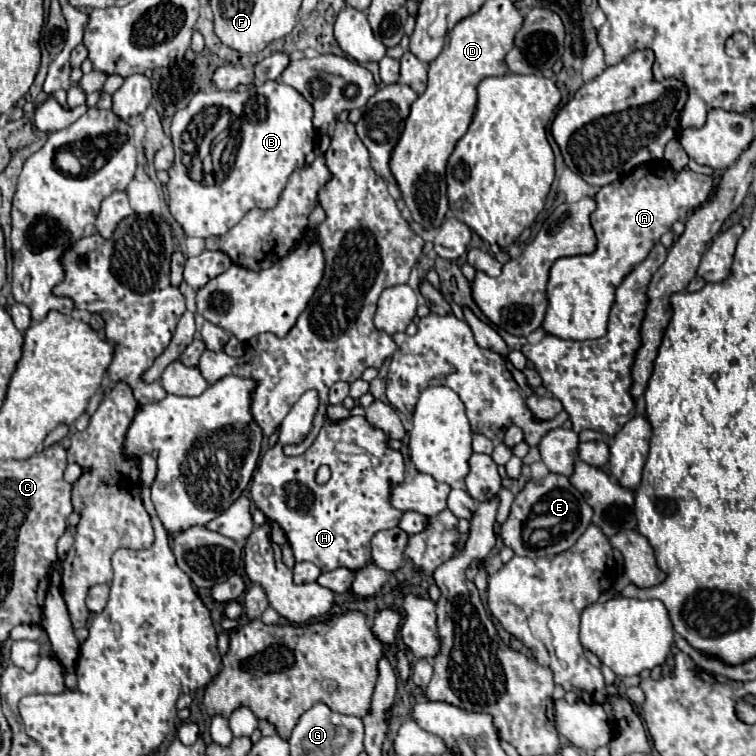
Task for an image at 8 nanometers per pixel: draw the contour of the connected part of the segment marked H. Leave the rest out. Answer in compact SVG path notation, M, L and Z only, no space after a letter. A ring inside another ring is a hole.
M348 417L340 423L332 423L330 419L320 429L320 435L316 437L314 445L298 457L286 457L282 453L280 443L266 451L256 473L252 475L252 499L256 507L272 521L276 521L294 551L296 561L312 561L322 571L334 571L338 567L346 567L350 571L360 571L360 567L366 567L372 561L370 555L370 541L376 531L396 527L402 511L394 509L390 503L390 489L396 483L404 481L404 457L400 451L394 451L388 447L388 437L372 427L366 417ZM320 465L328 465L332 471L332 477L328 483L318 485L316 483L316 469Z

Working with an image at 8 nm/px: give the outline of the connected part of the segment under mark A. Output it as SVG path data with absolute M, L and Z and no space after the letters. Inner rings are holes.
M666 161L640 165L630 175L600 187L594 195L596 211L592 213L592 229L598 241L596 251L554 261L548 281L548 311L544 319L546 333L574 341L604 337L616 287L640 261L648 257L650 249L676 221L684 223L688 213L710 199L712 189L712 177L698 175L688 167L674 171Z

